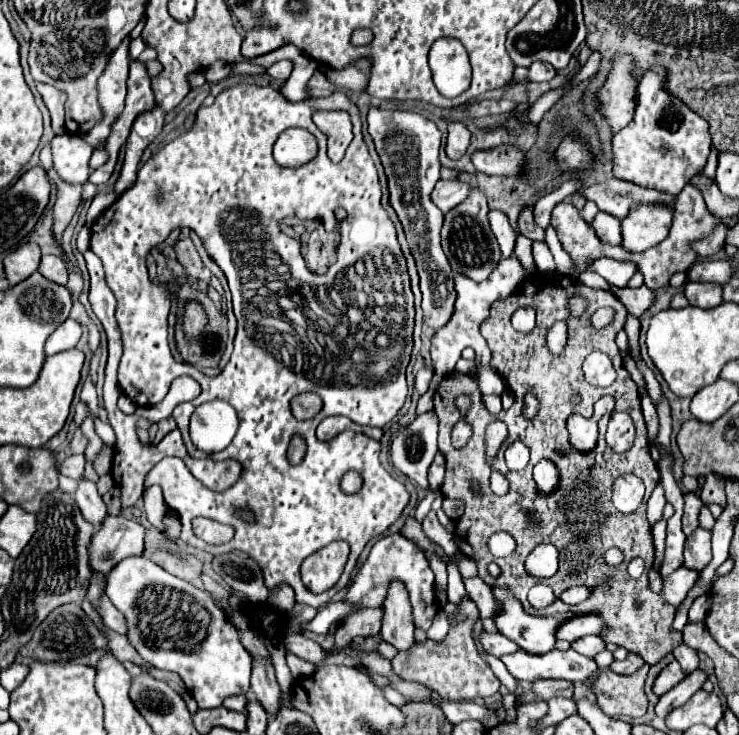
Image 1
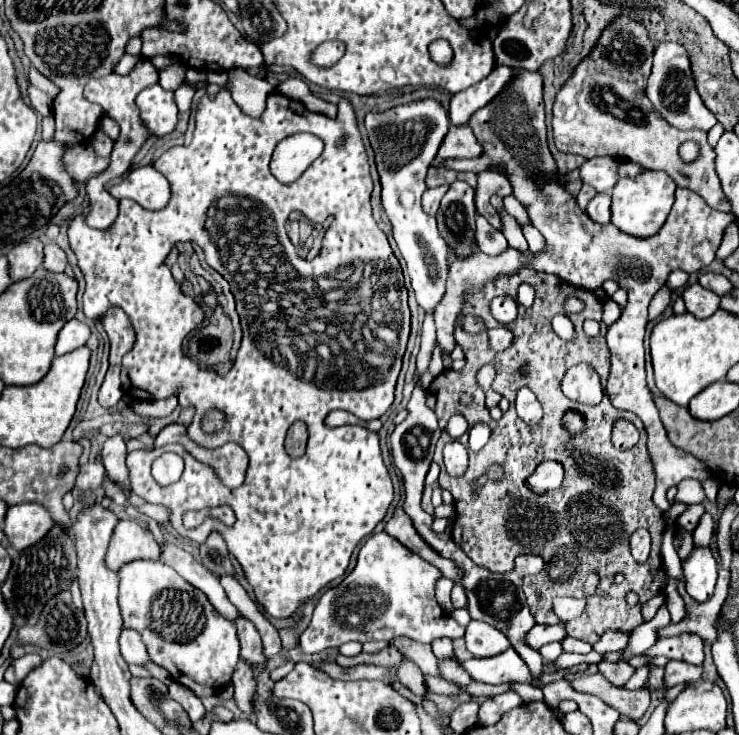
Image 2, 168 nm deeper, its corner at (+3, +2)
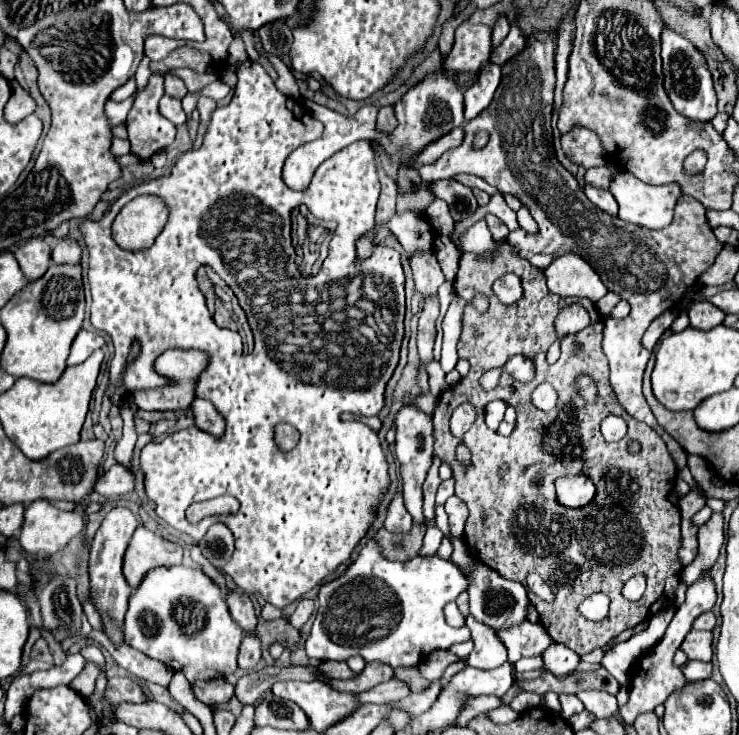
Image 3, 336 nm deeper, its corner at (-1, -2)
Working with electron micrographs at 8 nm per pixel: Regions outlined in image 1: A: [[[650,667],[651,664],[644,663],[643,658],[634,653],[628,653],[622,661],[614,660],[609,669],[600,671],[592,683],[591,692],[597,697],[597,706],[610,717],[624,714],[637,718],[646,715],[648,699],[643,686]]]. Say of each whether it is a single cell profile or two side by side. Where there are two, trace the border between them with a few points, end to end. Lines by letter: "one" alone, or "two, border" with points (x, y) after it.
A: two, border (645, 663), (632, 673), (627, 674), (617, 673), (609, 669)

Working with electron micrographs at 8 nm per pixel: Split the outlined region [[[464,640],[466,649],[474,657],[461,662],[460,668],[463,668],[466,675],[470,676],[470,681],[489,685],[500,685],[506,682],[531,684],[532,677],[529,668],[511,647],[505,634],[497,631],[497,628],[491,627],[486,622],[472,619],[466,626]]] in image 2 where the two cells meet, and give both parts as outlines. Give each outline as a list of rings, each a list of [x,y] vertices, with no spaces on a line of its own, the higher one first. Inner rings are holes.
[[[471,620],[467,624],[464,635],[468,652],[475,658],[489,658],[505,652],[511,647],[508,638],[497,628],[486,622]]]
[[[512,647],[497,654],[497,656],[489,658],[470,658],[470,660],[465,660],[460,663],[460,668],[466,675],[470,676],[470,681],[475,681],[477,683],[485,683],[489,685],[500,685],[506,682],[522,684],[531,684],[532,677],[530,676],[529,668],[526,667],[525,662],[517,655]]]

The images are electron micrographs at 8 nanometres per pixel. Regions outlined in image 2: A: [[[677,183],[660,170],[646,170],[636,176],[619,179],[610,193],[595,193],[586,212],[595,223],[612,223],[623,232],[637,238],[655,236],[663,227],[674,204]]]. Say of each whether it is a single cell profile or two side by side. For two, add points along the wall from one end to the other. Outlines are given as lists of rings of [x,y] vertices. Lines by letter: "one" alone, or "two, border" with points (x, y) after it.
A: two, border (610, 193), (609, 208), (610, 222)

